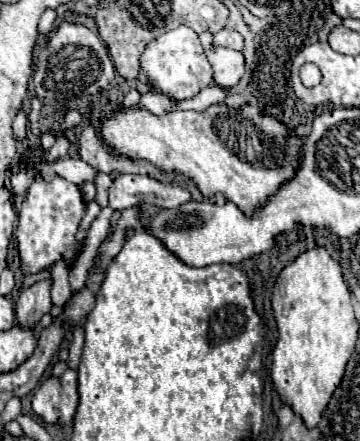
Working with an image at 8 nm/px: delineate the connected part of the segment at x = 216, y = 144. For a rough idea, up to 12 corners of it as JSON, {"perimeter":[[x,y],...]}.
{"perimeter":[[102,105],[100,137],[246,217],[304,145],[252,105]]}

